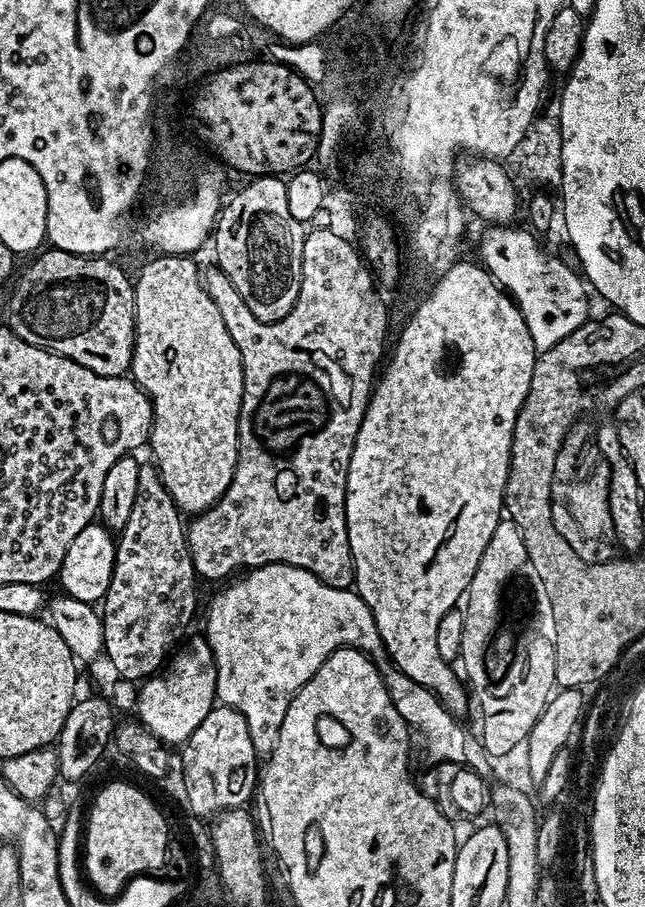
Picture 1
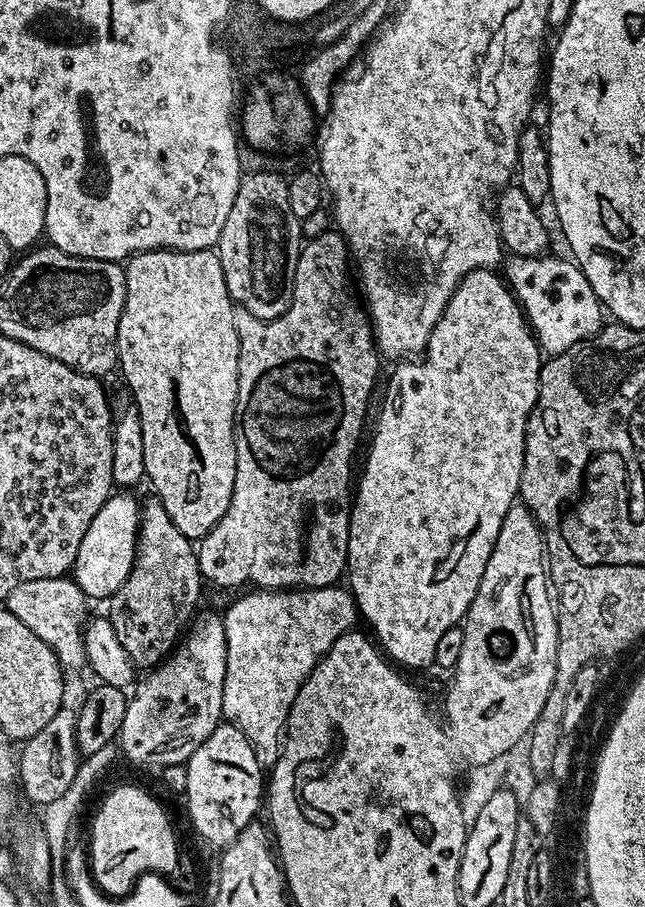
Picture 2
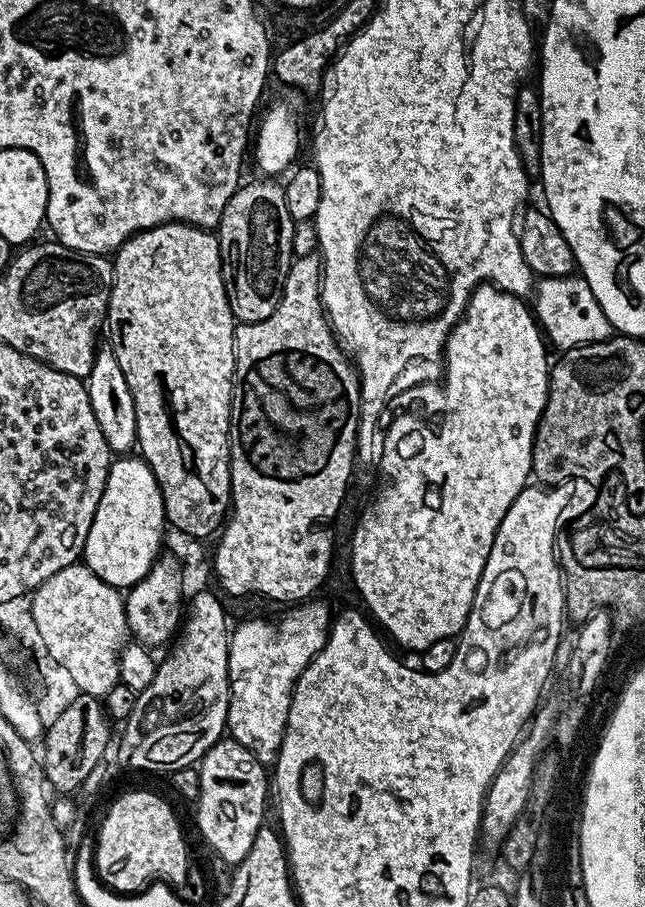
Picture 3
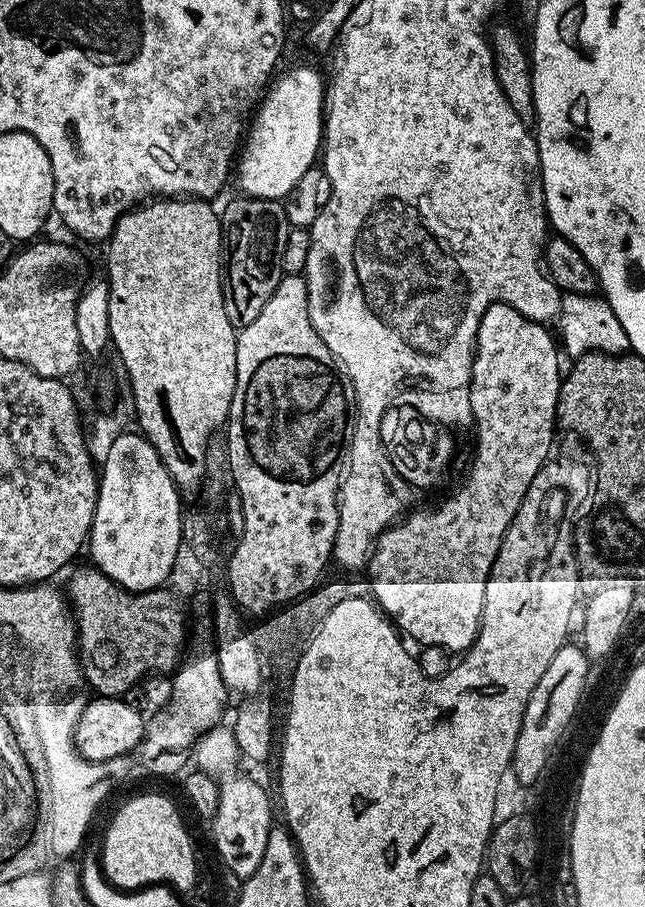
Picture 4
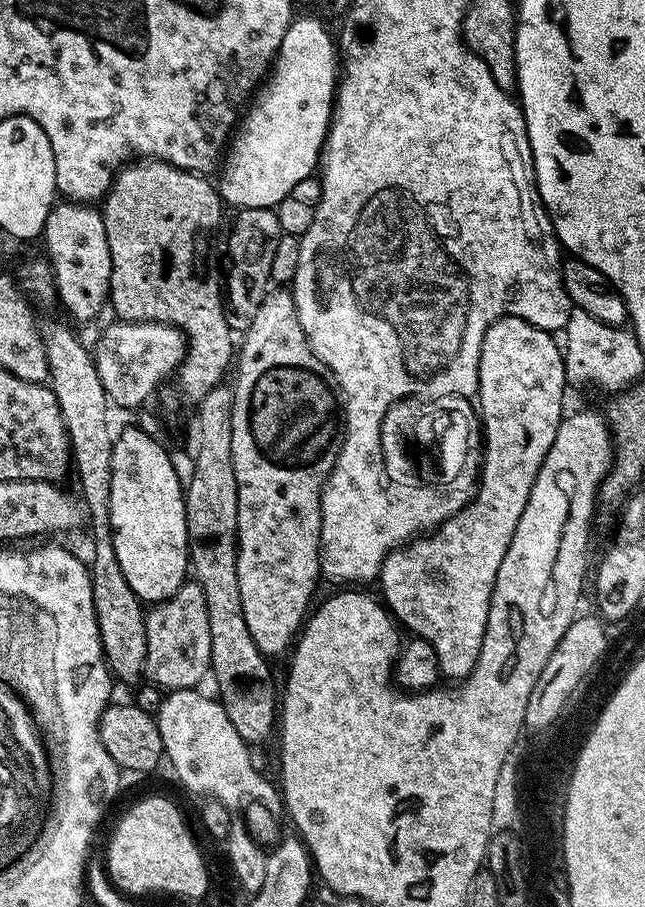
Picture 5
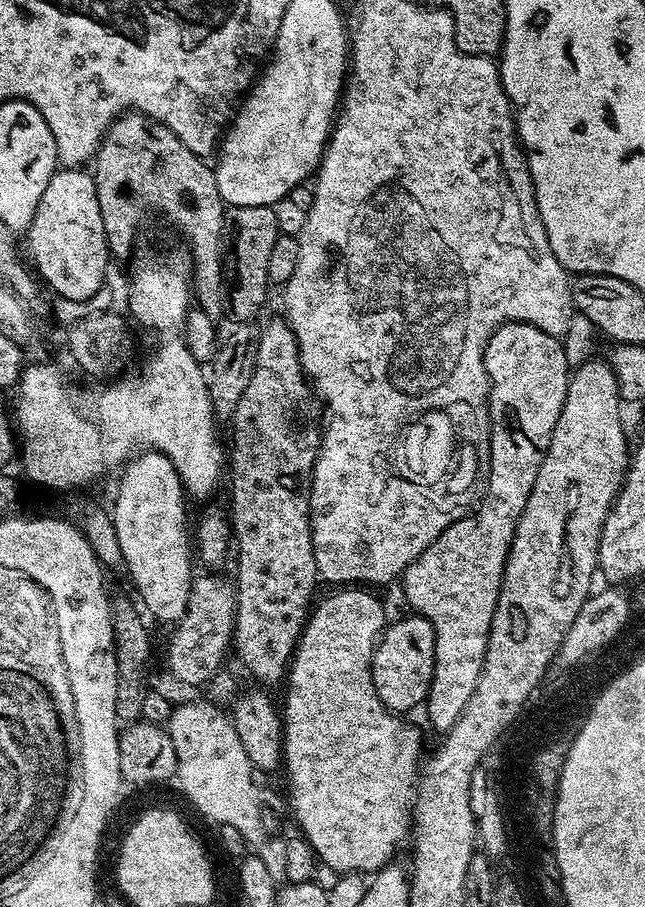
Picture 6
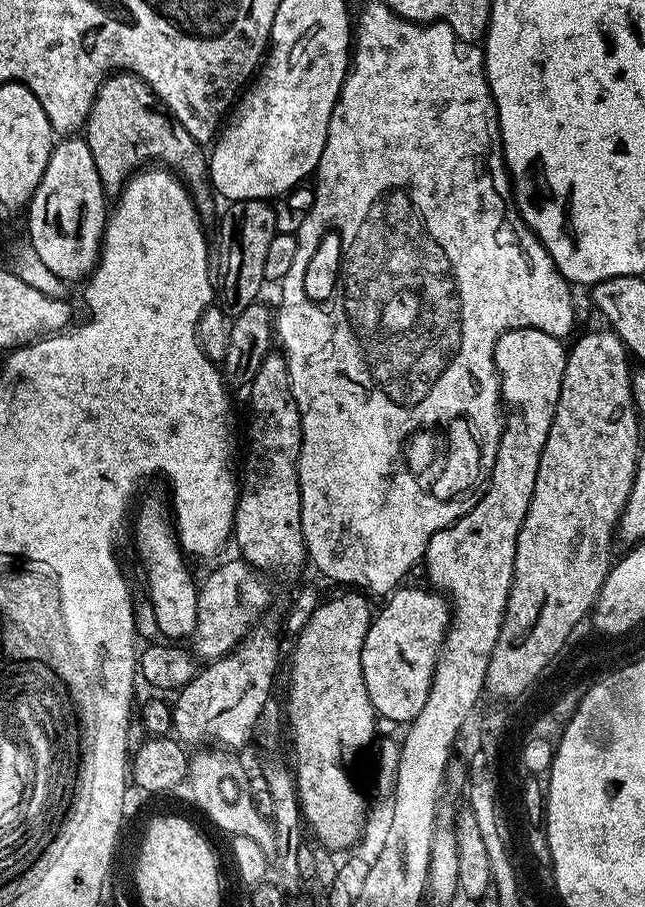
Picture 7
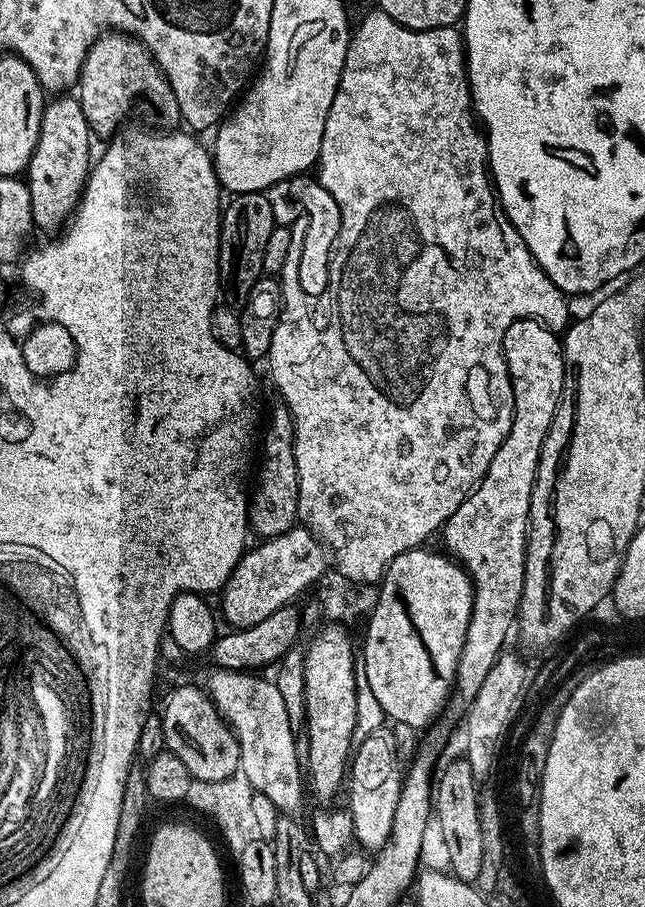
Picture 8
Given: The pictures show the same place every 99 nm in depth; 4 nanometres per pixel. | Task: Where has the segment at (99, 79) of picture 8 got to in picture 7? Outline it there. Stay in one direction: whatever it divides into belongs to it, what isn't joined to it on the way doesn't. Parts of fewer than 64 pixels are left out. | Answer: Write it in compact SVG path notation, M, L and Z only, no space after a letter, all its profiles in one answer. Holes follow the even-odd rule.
M125 71L105 78L92 103L86 127L82 136L90 146L90 154L94 154L94 166L98 166L98 178L105 193L119 193L134 170L147 165L144 164L147 160L157 160L160 163L157 165L171 170L187 184L201 213L208 214L211 210L213 193L208 179L208 156L205 149L204 152L200 149L201 141L194 139L181 121L165 111L142 78Z

